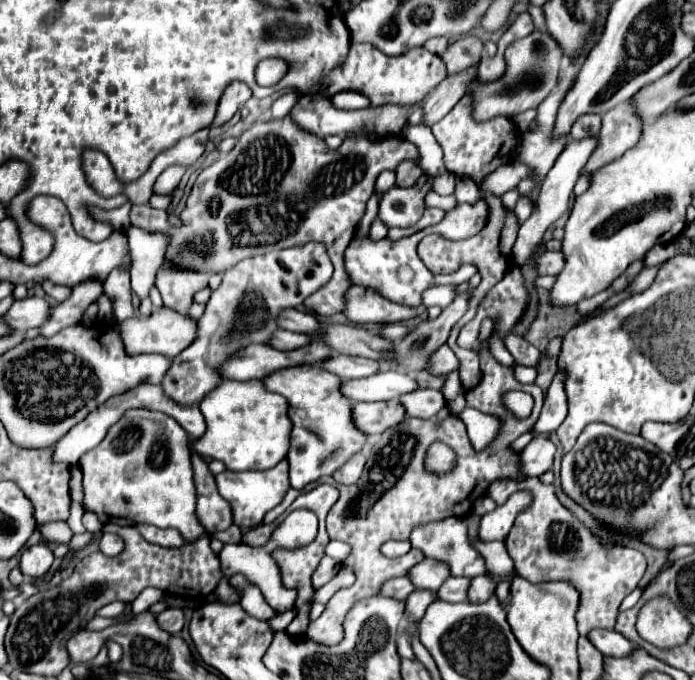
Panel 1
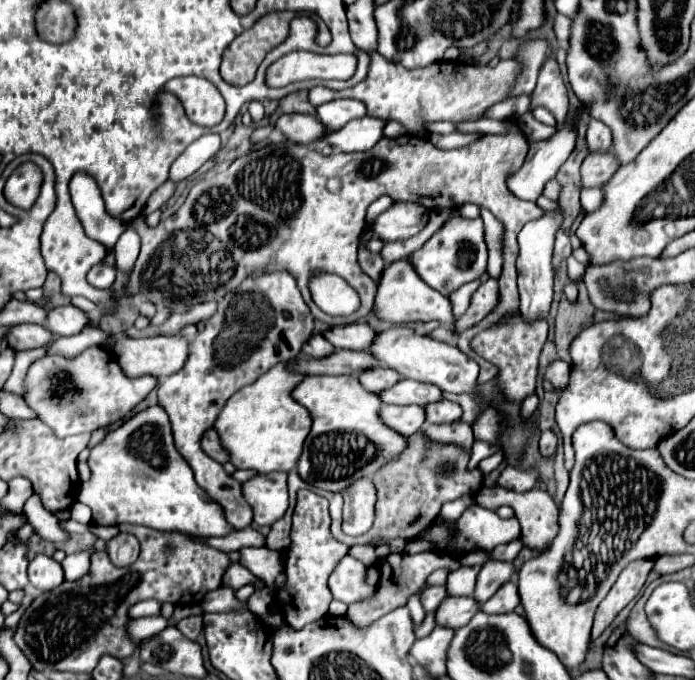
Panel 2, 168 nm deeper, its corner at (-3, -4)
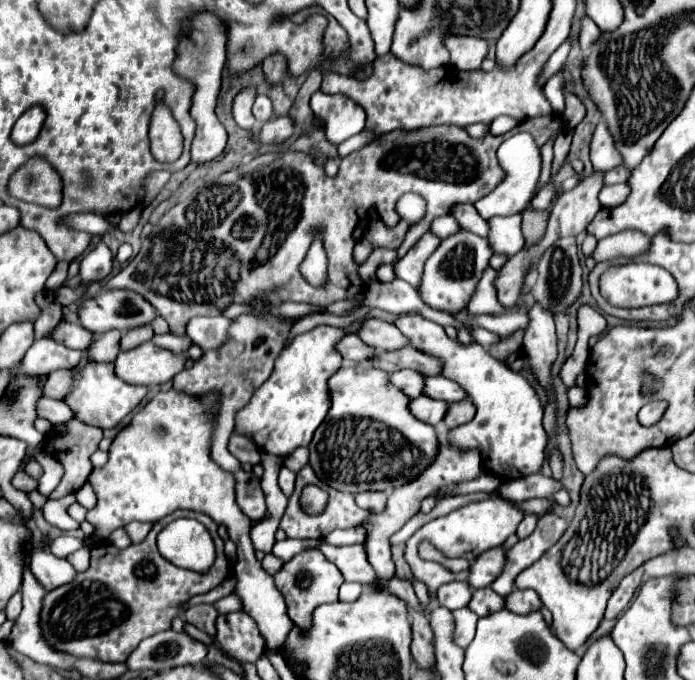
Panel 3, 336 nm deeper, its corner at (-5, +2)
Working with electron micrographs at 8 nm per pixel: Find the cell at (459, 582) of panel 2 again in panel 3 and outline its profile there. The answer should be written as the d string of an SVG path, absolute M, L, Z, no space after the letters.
M503 546L483 552L469 568L471 570L471 576L469 576L471 588L477 590L477 588L487 588L489 584L493 584L493 580L501 574L503 564L505 564L505 548Z

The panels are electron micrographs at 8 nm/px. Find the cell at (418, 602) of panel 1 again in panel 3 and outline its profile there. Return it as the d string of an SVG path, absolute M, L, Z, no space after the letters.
M481 588L473 592L473 598L469 602L469 608L477 612L479 616L489 616L501 608L505 608L505 598L493 592L491 588Z

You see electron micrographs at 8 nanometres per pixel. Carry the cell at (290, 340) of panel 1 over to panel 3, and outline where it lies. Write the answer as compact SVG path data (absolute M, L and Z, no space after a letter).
M347 334L339 344L337 350L347 362L369 362L375 356L375 348L367 346L357 334Z

